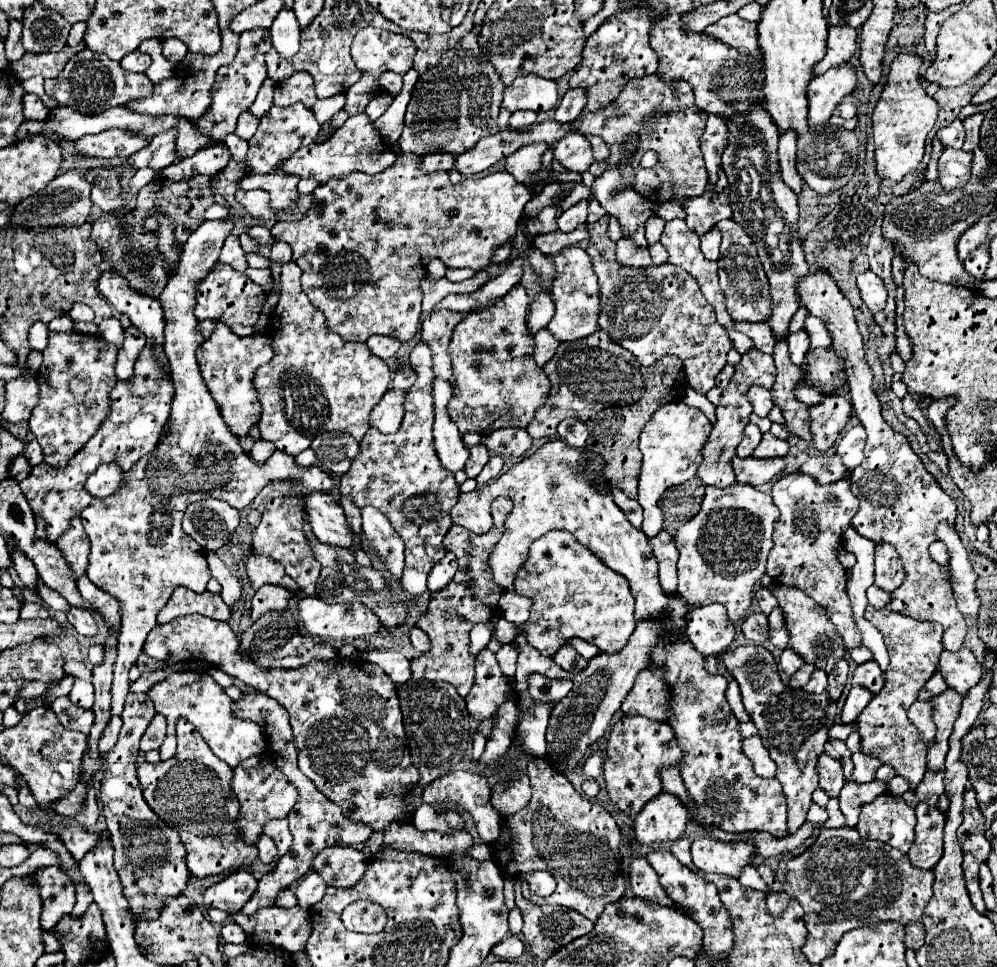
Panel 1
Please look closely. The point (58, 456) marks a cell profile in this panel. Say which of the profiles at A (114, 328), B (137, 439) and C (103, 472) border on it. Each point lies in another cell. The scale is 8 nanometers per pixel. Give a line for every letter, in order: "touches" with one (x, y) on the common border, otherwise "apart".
A: touches (107, 342)
B: touches (90, 437)
C: apart

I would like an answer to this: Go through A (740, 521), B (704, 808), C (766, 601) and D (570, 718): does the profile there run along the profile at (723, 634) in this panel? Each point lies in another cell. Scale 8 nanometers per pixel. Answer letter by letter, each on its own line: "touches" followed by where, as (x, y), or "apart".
A: touches (719, 603)
B: touches (693, 646)
C: apart
D: touches (686, 621)

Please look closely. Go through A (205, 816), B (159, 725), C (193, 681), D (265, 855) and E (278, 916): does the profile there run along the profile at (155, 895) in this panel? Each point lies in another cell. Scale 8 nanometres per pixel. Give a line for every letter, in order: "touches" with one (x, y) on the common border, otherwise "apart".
A: touches (162, 819)
B: touches (143, 734)
C: touches (152, 702)
D: apart
E: apart

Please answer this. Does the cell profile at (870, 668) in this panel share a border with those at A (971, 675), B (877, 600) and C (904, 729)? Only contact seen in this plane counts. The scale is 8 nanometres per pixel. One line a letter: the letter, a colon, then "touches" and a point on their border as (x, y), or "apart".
A: apart
B: apart
C: touches (883, 685)

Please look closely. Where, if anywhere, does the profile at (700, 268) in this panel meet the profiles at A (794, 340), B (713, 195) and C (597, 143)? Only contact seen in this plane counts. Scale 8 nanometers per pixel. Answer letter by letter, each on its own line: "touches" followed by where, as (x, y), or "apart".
A: apart
B: touches (691, 229)
C: apart

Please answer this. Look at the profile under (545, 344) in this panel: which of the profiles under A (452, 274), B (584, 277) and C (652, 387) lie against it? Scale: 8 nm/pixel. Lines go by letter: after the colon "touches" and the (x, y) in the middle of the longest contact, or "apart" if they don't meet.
A: apart
B: touches (553, 335)
C: touches (551, 356)

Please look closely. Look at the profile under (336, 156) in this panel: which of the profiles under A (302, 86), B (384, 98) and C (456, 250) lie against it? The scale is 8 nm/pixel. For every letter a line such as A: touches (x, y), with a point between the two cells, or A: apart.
A: apart
B: touches (368, 117)
C: touches (359, 171)

